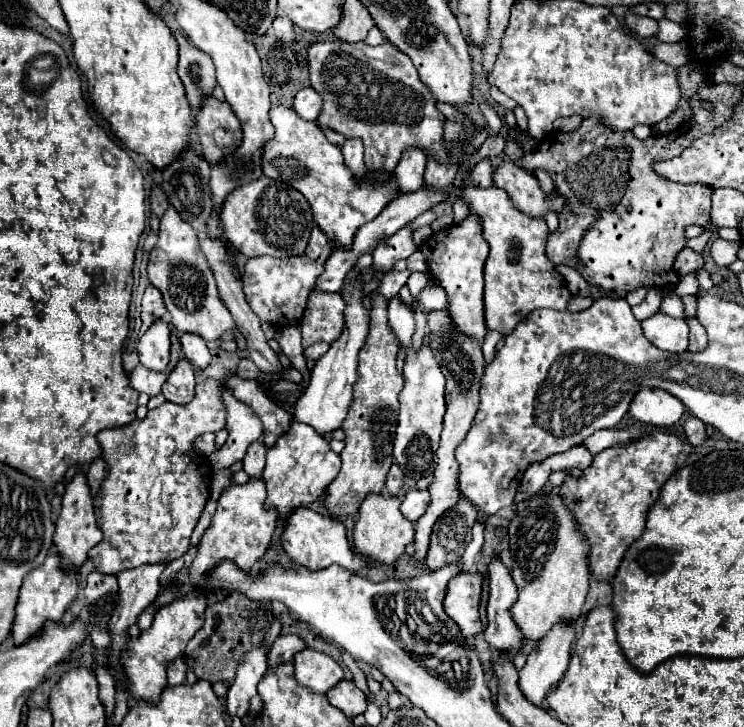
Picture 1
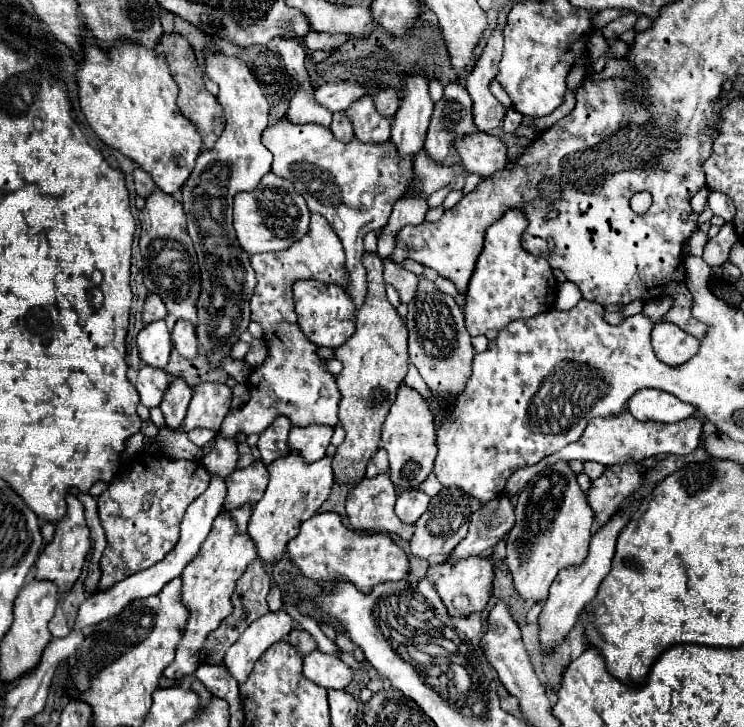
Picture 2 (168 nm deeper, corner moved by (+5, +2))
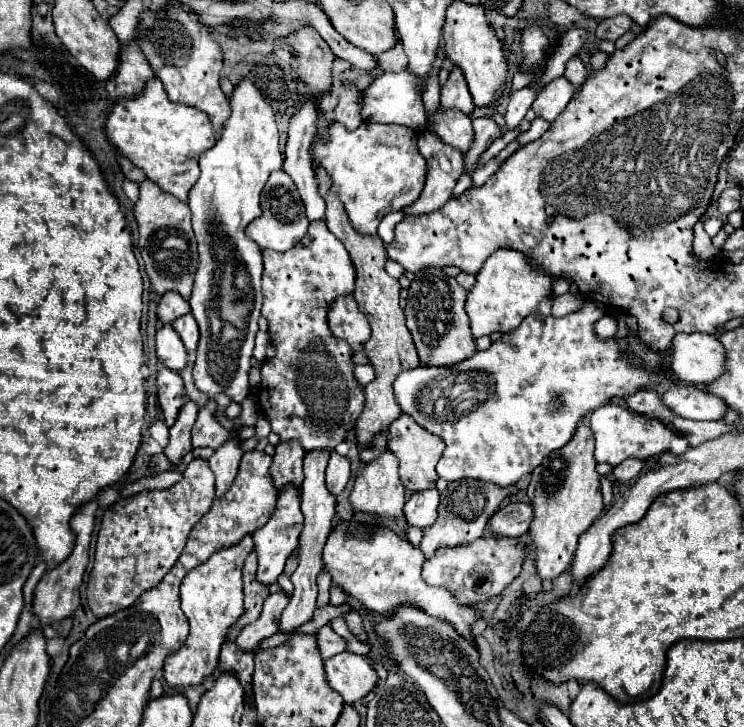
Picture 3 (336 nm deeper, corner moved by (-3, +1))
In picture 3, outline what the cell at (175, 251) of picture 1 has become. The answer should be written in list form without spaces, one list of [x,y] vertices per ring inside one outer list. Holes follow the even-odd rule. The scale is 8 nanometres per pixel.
[[[143,180],[139,184],[139,200],[135,202],[133,212],[139,228],[139,252],[155,292],[165,294],[167,290],[175,290],[185,300],[189,300],[193,288],[193,274],[199,264],[197,240],[191,230],[189,206],[175,196],[161,192],[151,180]]]

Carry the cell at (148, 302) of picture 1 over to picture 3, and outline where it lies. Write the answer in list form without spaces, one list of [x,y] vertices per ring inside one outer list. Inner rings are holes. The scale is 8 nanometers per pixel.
[[[165,292],[161,298],[161,304],[157,308],[157,316],[163,324],[173,322],[187,312],[189,312],[189,302],[183,300],[183,296],[179,296],[179,292]]]

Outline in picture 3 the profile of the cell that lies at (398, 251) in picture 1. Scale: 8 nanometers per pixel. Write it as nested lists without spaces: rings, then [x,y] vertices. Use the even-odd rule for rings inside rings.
[[[425,130],[419,136],[417,148],[427,160],[427,182],[417,202],[405,208],[407,214],[429,214],[443,206],[451,194],[457,178],[463,174],[463,154],[449,144],[443,144],[435,134]]]

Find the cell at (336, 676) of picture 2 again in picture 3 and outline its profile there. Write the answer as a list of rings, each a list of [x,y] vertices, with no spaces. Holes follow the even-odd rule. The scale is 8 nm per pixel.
[[[341,652],[325,660],[325,672],[329,686],[343,696],[345,704],[355,704],[365,698],[379,680],[369,660],[353,652]]]

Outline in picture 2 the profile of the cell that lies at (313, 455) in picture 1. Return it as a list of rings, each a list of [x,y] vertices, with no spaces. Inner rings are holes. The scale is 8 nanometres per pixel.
[[[289,451],[289,455],[275,459],[269,469],[269,485],[265,489],[263,499],[253,507],[253,515],[249,519],[249,535],[257,545],[259,559],[273,563],[277,561],[285,545],[297,535],[299,523],[317,513],[321,503],[329,497],[333,485],[331,457],[323,457],[319,461],[307,463],[297,451]]]

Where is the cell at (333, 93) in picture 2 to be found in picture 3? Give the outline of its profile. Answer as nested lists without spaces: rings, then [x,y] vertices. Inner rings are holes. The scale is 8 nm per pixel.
[[[405,68],[401,72],[383,72],[381,76],[377,76],[373,80],[373,84],[365,90],[363,94],[363,118],[369,120],[369,122],[381,122],[381,124],[403,124],[403,126],[409,126],[409,128],[423,128],[427,126],[427,114],[425,114],[425,108],[423,108],[423,102],[421,102],[421,92],[415,88],[415,80],[411,80],[411,70]]]

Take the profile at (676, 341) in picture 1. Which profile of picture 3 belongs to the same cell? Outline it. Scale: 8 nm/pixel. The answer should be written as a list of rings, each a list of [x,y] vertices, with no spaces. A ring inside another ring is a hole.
[[[677,334],[671,370],[693,386],[707,386],[725,372],[725,348],[715,334]]]

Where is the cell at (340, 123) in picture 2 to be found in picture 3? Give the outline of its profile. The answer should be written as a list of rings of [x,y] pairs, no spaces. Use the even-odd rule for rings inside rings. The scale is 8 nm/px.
[[[345,82],[341,86],[341,96],[335,106],[335,120],[341,122],[349,130],[355,130],[363,122],[361,108],[359,108],[359,96],[363,96],[363,90],[357,88],[355,84]]]

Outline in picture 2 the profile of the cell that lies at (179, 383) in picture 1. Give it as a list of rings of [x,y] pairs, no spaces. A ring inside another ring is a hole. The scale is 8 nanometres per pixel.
[[[181,377],[171,379],[171,383],[169,383],[169,387],[163,395],[163,401],[159,405],[159,409],[165,415],[165,423],[167,423],[169,429],[179,429],[179,425],[185,417],[191,395],[193,395],[191,387]]]

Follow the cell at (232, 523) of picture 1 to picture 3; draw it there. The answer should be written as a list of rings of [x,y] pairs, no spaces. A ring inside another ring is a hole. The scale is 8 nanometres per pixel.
[[[245,536],[239,544],[231,548],[221,548],[211,554],[205,564],[193,568],[181,584],[181,610],[189,620],[189,636],[177,652],[169,652],[163,674],[171,688],[199,686],[207,676],[211,676],[219,664],[219,650],[227,638],[229,628],[243,616],[243,580],[241,566],[253,548],[253,538]]]

